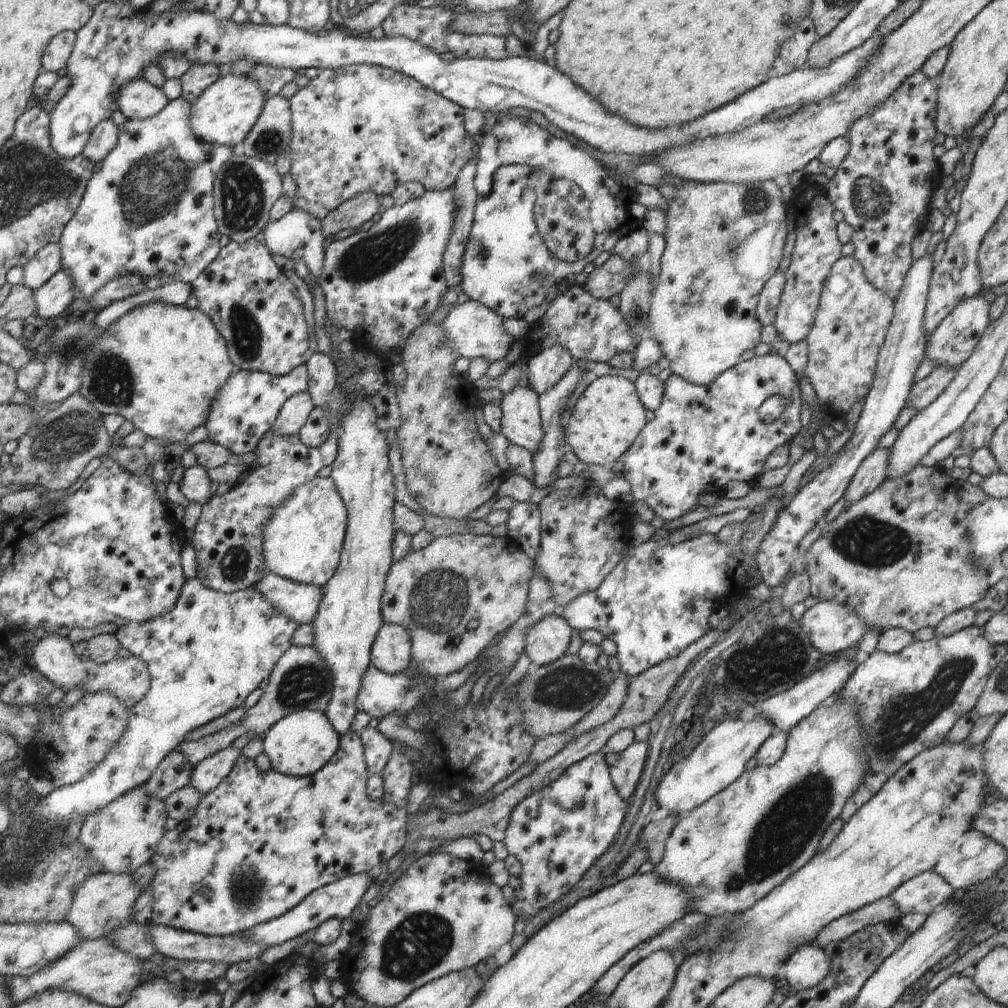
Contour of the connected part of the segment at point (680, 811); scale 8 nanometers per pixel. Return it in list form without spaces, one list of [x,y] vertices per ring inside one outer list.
[[[762,715],[745,722],[740,718],[722,721],[704,736],[683,761],[672,765],[656,789],[656,798],[662,808],[667,808],[676,816],[684,816],[696,806],[717,795],[723,788],[731,785],[744,771],[744,766],[762,743],[776,731],[775,724]]]

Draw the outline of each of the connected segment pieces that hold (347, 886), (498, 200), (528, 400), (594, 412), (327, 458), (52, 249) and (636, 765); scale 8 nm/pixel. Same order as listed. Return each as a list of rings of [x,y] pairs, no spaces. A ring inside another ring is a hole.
[[[356,873],[340,880],[334,881],[329,885],[324,885],[322,888],[315,890],[308,894],[308,896],[300,903],[297,904],[292,910],[289,910],[285,915],[275,918],[274,920],[257,924],[254,928],[248,931],[243,931],[243,939],[248,937],[251,943],[258,941],[266,948],[270,946],[276,946],[308,932],[308,930],[314,930],[318,928],[323,922],[330,920],[331,918],[345,919],[350,917],[354,908],[360,904],[362,896],[368,887],[374,883],[374,877],[368,873]]]
[[[520,163],[496,169],[490,192],[477,196],[474,222],[461,260],[464,293],[502,318],[523,319],[528,310],[542,306],[544,302],[550,304],[570,287],[580,286],[573,284],[570,278],[551,283],[539,279],[529,263],[529,256],[536,249],[546,248],[536,223],[522,211],[521,194],[528,187],[528,180],[536,180],[534,176],[538,176],[536,167]]]
[[[517,385],[499,400],[502,411],[501,433],[507,440],[531,452],[542,442],[544,431],[539,411],[539,396],[527,386]]]
[[[607,375],[598,377],[584,390],[584,393],[574,406],[571,414],[572,420],[568,421],[564,428],[567,449],[570,449],[586,464],[611,467],[613,462],[621,458],[642,432],[644,425],[647,423],[645,414],[645,406],[638,398],[633,382],[619,376]]]
[[[338,423],[329,424],[328,438],[318,448],[305,445],[299,435],[282,436],[268,431],[255,448],[259,463],[247,472],[247,478],[226,494],[214,495],[202,504],[190,546],[195,550],[197,576],[201,584],[221,593],[235,593],[254,587],[269,573],[263,557],[261,533],[272,513],[295,488],[318,476],[338,454]]]
[[[59,243],[47,244],[23,267],[22,284],[35,291],[44,286],[62,268]]]
[[[634,742],[618,754],[606,753],[609,775],[620,798],[625,801],[632,796],[640,780],[647,752],[647,742]]]

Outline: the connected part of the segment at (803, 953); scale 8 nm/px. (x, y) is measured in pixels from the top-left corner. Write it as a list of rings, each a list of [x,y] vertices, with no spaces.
[[[816,943],[800,945],[782,964],[780,974],[795,992],[808,990],[820,984],[830,972],[829,956]]]

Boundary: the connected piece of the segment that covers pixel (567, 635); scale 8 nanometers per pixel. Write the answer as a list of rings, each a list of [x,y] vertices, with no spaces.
[[[559,612],[546,615],[525,636],[524,652],[532,667],[541,667],[567,654],[571,638],[571,626]]]

